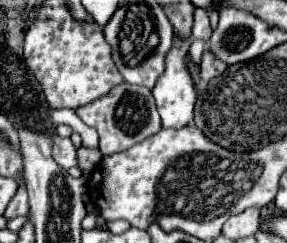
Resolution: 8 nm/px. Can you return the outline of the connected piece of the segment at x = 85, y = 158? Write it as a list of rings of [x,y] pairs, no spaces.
[[[78,147],[78,167],[82,173],[92,173],[96,165],[100,163],[102,153],[100,149],[88,149],[88,147]]]

